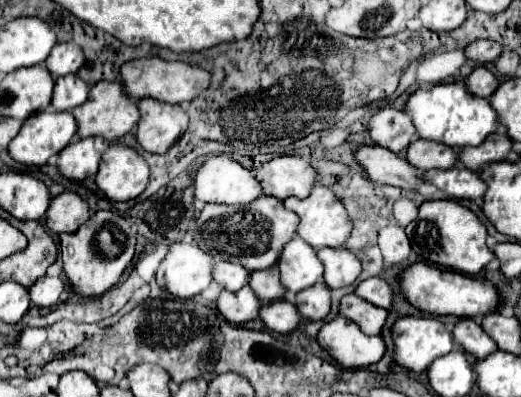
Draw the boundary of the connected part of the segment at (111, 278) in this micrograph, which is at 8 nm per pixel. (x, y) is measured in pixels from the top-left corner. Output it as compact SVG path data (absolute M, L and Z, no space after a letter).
M96 211L84 227L80 227L74 233L62 233L60 235L60 253L62 253L62 269L66 279L70 281L74 293L82 297L96 297L114 287L124 273L124 269L130 265L134 257L134 245L136 235L130 229L130 223L110 211Z

